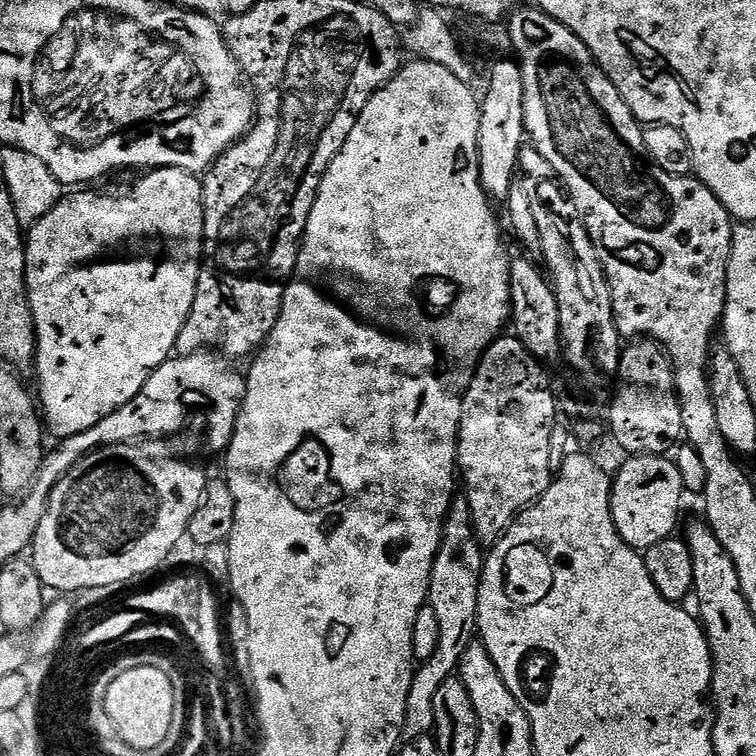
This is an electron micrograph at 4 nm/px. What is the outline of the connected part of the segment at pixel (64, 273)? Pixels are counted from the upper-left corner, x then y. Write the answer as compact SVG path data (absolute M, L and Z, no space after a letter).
M157 168L149 171L125 196L99 196L92 190L76 190L73 196L65 195L42 218L26 232L24 257L26 258L26 286L28 287L28 305L36 327L36 358L34 373L40 379L38 388L38 404L42 409L46 428L56 438L82 434L82 430L90 430L90 426L98 426L102 418L110 418L114 410L126 406L130 398L146 386L146 378L158 370L176 352L176 343L186 326L186 318L190 318L190 310L194 306L194 294L198 290L200 265L204 259L204 186L193 173L181 168Z

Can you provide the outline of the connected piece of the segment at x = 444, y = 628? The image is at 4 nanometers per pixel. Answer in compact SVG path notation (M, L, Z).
M453 499L444 520L444 537L432 563L427 603L438 614L438 646L428 660L413 671L410 694L406 698L404 736L428 738L436 731L434 698L447 680L457 675L462 654L478 636L478 594L480 579L484 573L486 559L482 541L476 536L476 524L472 520L472 506L467 499Z

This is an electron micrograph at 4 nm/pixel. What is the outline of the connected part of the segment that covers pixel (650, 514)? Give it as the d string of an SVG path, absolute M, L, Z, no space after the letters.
M629 455L628 460L617 472L614 472L612 482L612 517L618 534L626 543L637 550L647 550L658 542L669 539L680 520L680 503L686 497L686 489L682 482L682 474L678 474L675 459L667 455L634 456Z

